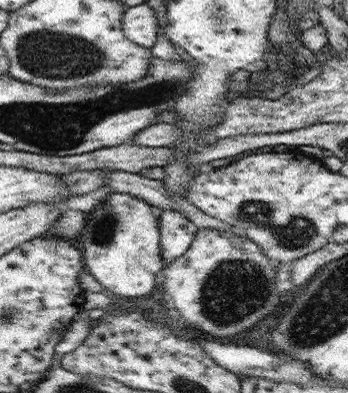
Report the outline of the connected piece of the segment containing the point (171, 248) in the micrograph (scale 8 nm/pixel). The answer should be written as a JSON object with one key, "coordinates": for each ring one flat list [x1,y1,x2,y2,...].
{"coordinates":[[163,210,160,218,160,256,162,262,171,265,185,255,196,236,197,226,177,210]]}

